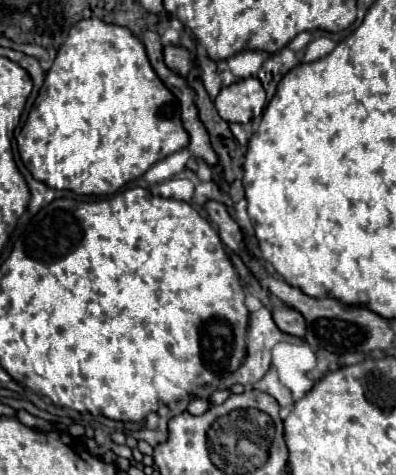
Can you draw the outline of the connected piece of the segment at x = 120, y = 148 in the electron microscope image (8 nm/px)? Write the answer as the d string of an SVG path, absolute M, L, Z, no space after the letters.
M97 18L81 20L69 30L45 76L45 98L29 114L17 138L19 156L29 172L33 160L35 180L45 182L49 188L73 190L85 196L115 194L127 182L141 178L153 164L183 150L187 144L189 134L181 122L179 102L151 68L145 46L127 28L105 24Z

